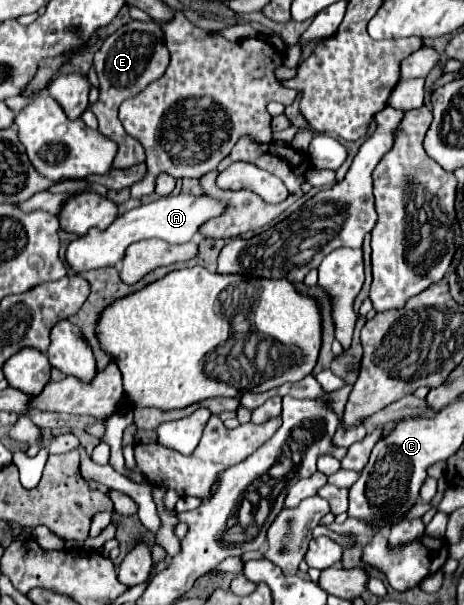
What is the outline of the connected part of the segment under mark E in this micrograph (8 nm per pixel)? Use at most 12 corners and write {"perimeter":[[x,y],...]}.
{"perimeter":[[131,20],[95,52],[99,132],[113,168],[145,160],[117,118],[123,100],[161,78],[169,52],[157,22]]}

